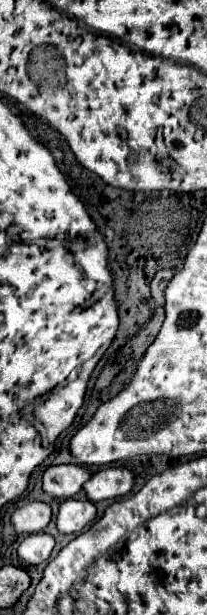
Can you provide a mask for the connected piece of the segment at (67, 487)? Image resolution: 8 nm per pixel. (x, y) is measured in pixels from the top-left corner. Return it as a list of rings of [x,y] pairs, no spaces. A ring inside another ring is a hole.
[[[52,465],[44,471],[42,489],[52,497],[72,497],[88,479],[90,473],[80,465]]]

